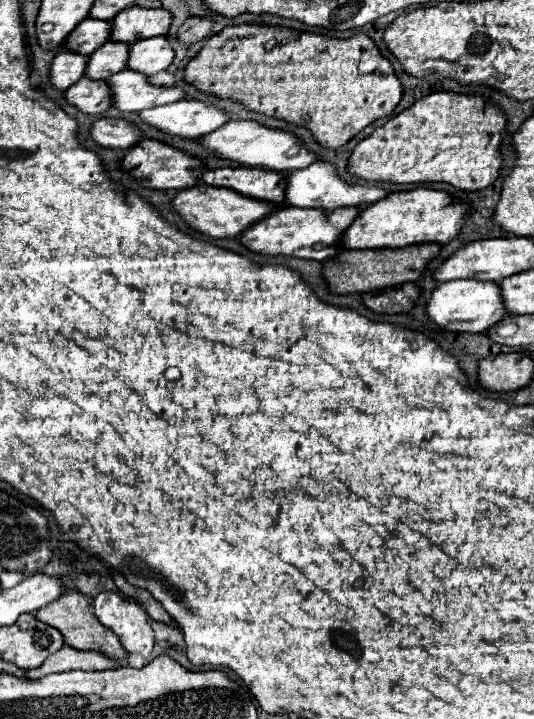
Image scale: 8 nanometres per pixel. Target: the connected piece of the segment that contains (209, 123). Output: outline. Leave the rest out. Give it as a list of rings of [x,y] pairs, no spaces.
[[[179,100],[159,108],[149,108],[139,112],[139,118],[165,134],[179,138],[199,138],[229,122],[225,112],[197,100]]]

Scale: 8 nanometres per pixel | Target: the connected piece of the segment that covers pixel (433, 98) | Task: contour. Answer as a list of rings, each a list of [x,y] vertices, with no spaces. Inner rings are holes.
[[[433,92],[361,140],[351,152],[347,168],[349,174],[371,182],[447,182],[463,192],[483,190],[499,176],[499,144],[505,128],[503,112],[497,106],[485,104],[479,96]]]

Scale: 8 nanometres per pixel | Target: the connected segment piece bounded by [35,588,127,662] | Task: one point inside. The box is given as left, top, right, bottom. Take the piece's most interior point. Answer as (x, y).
(71, 614)

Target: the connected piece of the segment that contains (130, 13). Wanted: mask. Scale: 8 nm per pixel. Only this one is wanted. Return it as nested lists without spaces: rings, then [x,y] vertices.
[[[131,6],[131,8],[125,8],[123,12],[119,12],[111,20],[109,40],[133,44],[135,40],[163,36],[163,34],[167,34],[169,24],[171,24],[171,14],[167,10],[161,10],[161,8],[149,10],[149,8]]]

